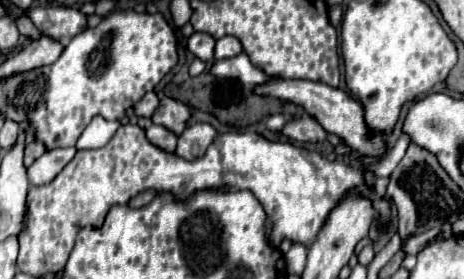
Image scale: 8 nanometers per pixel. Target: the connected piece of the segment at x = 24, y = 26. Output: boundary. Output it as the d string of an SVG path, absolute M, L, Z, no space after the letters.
M17 20L17 28L29 40L39 40L41 38L41 32L31 24L31 20Z

